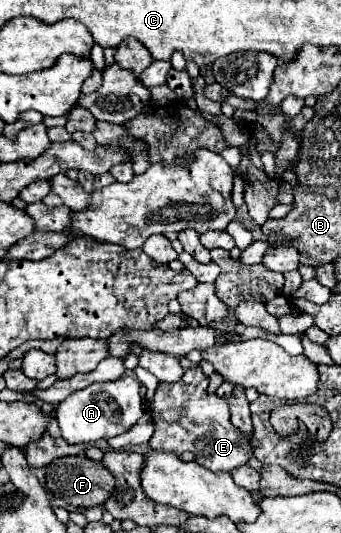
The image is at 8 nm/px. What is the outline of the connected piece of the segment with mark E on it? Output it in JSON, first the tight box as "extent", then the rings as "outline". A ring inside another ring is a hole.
{"extent":[149,367,253,473],"outline":[[[201,367],[187,369],[183,379],[169,385],[159,383],[155,389],[155,397],[151,401],[151,417],[155,425],[155,433],[149,439],[149,447],[153,451],[167,451],[181,455],[183,451],[191,451],[195,461],[211,471],[231,473],[233,469],[247,465],[253,457],[251,437],[245,437],[231,421],[229,407],[223,397],[217,393],[209,393],[209,377],[201,371]]]}

